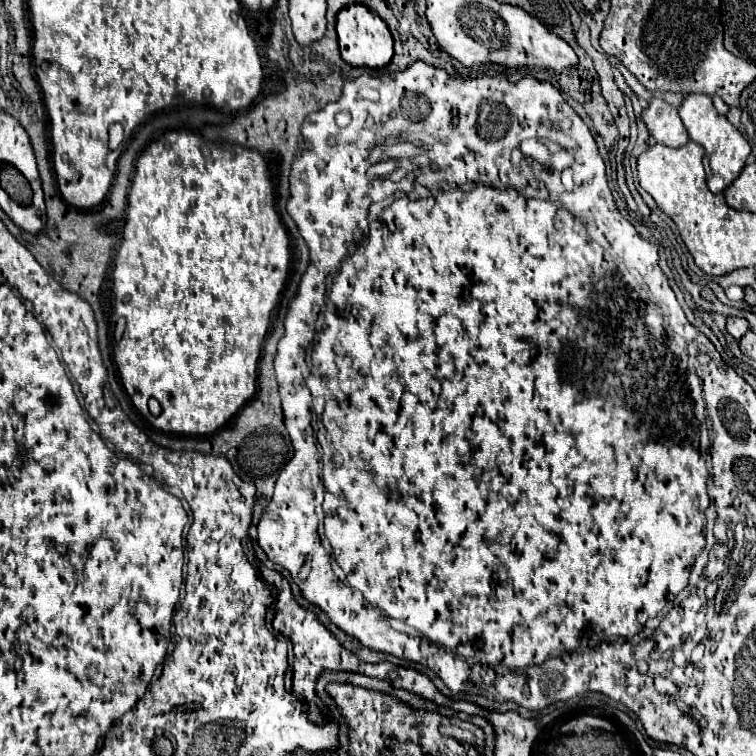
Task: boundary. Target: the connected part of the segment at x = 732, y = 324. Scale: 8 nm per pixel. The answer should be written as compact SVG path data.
M728 317L726 319L726 331L734 337L734 339L740 339L746 331L748 331L748 323L740 317Z

